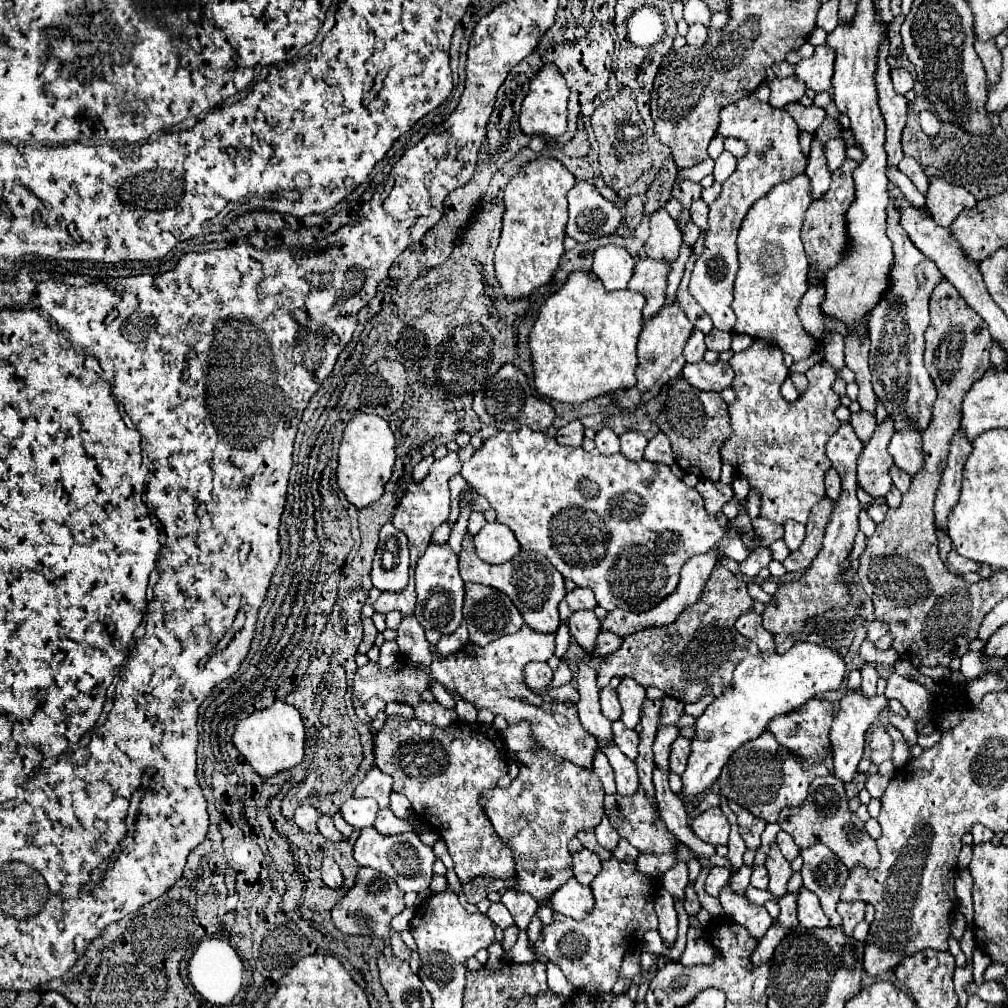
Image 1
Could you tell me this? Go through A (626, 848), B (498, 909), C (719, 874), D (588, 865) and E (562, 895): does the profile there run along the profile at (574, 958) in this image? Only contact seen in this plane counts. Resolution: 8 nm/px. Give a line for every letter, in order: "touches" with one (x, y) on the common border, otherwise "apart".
A: touches (623, 860)
B: apart
C: apart
D: touches (598, 873)
E: touches (588, 913)

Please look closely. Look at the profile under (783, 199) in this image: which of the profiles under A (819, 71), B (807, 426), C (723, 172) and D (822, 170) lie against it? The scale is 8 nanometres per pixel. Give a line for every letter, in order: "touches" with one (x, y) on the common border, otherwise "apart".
A: apart
B: touches (770, 342)
C: apart
D: touches (809, 185)

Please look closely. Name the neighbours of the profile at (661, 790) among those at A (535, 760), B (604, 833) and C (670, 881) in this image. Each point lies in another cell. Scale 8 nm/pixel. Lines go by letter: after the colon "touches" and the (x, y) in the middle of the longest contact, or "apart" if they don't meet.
A: apart
B: apart
C: touches (688, 873)

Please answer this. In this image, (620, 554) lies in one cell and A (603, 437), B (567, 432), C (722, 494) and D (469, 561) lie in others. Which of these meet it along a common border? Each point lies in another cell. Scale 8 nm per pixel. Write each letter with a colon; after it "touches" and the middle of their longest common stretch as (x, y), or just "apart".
A: touches (605, 454)
B: touches (565, 444)
C: touches (703, 503)
D: touches (548, 560)

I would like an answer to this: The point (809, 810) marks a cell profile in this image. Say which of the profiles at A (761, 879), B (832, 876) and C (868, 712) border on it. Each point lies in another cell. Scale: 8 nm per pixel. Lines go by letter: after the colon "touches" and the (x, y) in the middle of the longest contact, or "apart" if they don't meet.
A: apart
B: touches (830, 850)
C: touches (839, 778)

